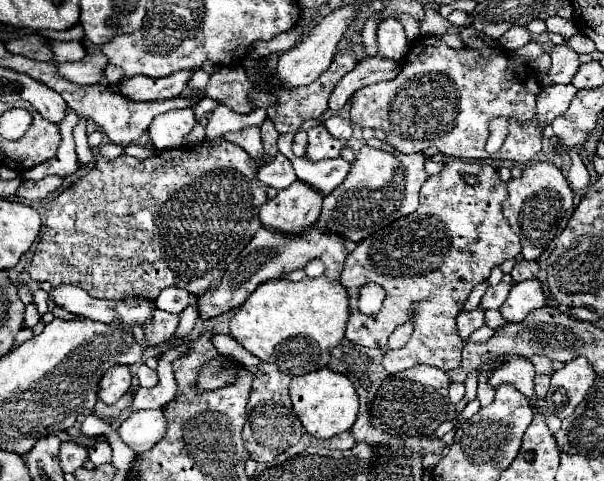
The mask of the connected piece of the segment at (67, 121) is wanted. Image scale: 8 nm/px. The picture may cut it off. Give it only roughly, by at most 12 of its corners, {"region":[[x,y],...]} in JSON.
{"region":[[68,107],[59,124],[58,155],[24,173],[24,179],[68,177],[78,169],[73,128],[78,116]]}

